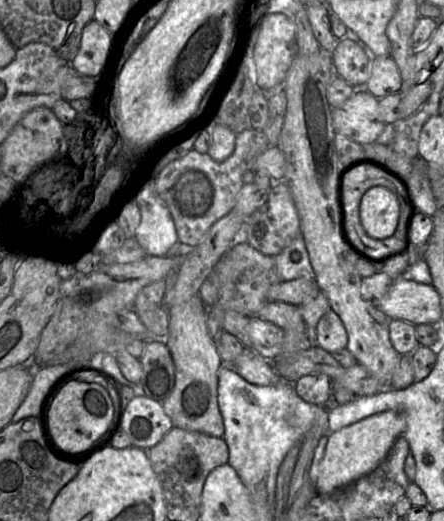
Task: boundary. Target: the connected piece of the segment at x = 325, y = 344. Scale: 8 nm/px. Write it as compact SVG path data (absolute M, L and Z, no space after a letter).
M329 309L316 327L316 345L333 354L346 348L348 334L340 317Z

